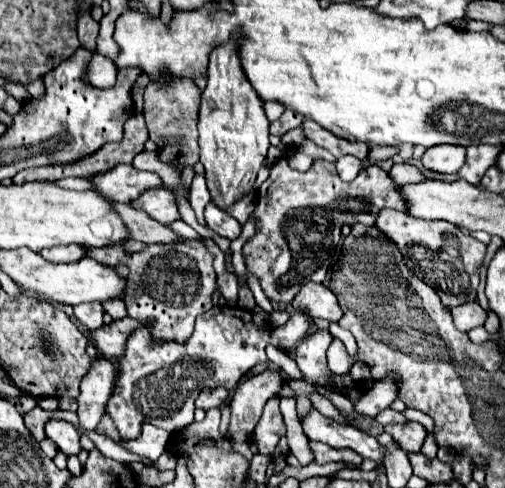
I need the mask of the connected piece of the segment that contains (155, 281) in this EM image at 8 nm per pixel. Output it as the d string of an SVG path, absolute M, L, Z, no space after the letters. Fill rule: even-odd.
M185 240L179 244L149 244L137 254L125 254L123 246L115 244L107 248L87 248L87 256L97 258L101 264L107 264L107 266L117 266L117 264L129 266L127 300L125 300L129 316L137 320L153 320L149 330L155 336L155 340L179 340L179 342L187 340L187 336L191 336L193 332L195 318L213 306L211 296L217 290L213 256L199 240Z

